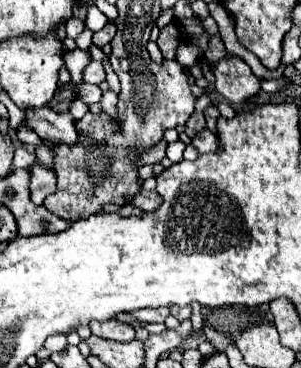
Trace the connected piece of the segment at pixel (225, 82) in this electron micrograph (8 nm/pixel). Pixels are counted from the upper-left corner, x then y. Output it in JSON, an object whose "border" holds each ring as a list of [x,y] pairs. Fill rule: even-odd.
{"border":[[[225,55],[213,69],[217,79],[215,87],[229,103],[243,105],[259,93],[259,79],[251,73],[249,65],[237,55]]]}

